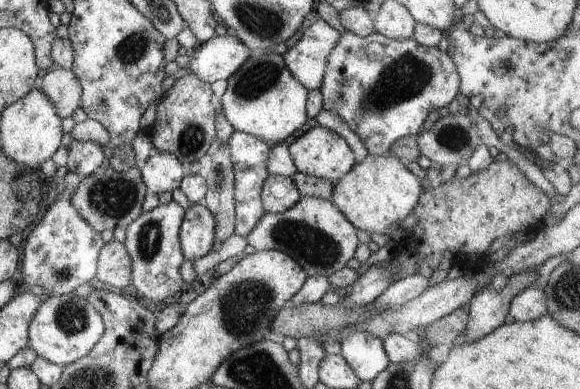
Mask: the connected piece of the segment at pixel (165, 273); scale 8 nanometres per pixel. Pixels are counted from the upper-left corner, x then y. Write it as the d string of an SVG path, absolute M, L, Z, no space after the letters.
M172 200L151 211L143 211L126 227L124 244L132 259L133 287L139 296L147 297L155 303L173 297L177 291L181 291L184 282L179 273L179 267L185 259L180 246L179 232L185 212L181 205Z

